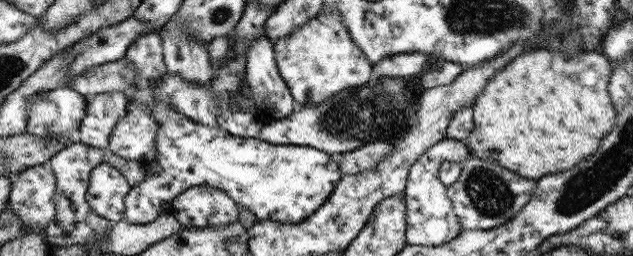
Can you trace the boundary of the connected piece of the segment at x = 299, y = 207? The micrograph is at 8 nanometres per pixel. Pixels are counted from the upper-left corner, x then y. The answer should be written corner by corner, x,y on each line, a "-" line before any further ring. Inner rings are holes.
151,32
140,36
126,51
124,57
127,64
135,69
136,75
129,91
132,102
140,102
146,112
159,122
159,131
155,137
156,157
160,171
147,174
138,185
131,186
128,195
124,198
124,220
144,228
147,223
154,221
166,209
170,209
171,201
187,189
198,185
210,185
216,189
223,189
239,207
251,211
257,219
269,219
280,223
301,223
309,219
313,213
322,208
324,203
335,191
336,185
343,177
336,157
324,153
324,150
314,149
312,146
276,145
262,141
260,138
238,137
225,131
223,128
201,124
193,119
178,113
174,105
162,105
157,98
157,85
167,71
167,64
163,57
163,39
160,33

